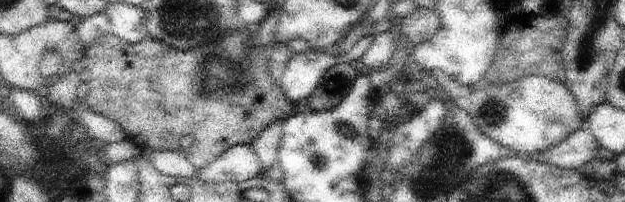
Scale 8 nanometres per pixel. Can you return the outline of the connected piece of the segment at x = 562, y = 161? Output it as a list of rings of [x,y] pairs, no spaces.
[[[583,128],[572,133],[559,145],[538,154],[529,154],[527,157],[562,168],[580,168],[597,158],[601,147],[602,145],[593,133]]]

